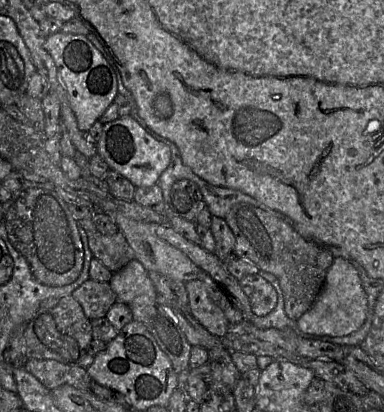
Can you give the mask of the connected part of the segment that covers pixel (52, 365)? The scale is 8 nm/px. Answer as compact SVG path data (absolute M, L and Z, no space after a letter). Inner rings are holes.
M27 359L24 368L50 391L62 385L91 391L93 380L83 367L66 365L55 360Z

